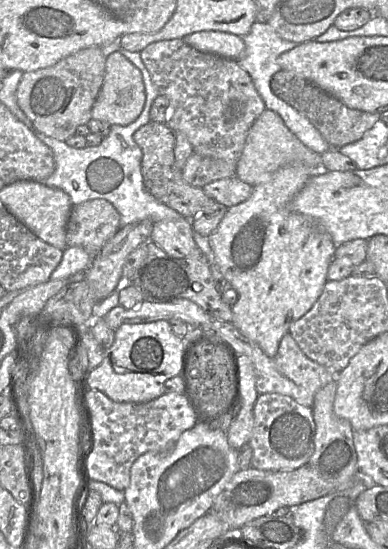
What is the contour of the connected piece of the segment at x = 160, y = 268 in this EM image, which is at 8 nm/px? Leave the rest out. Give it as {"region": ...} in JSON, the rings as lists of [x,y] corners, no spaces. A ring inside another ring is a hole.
{"region":[[[152,240],[146,243],[147,257],[134,274],[134,284],[144,301],[153,303],[170,302],[175,299],[188,299],[216,319],[231,322],[232,308],[223,300],[209,269],[206,255],[199,257],[174,258],[164,252]]]}

